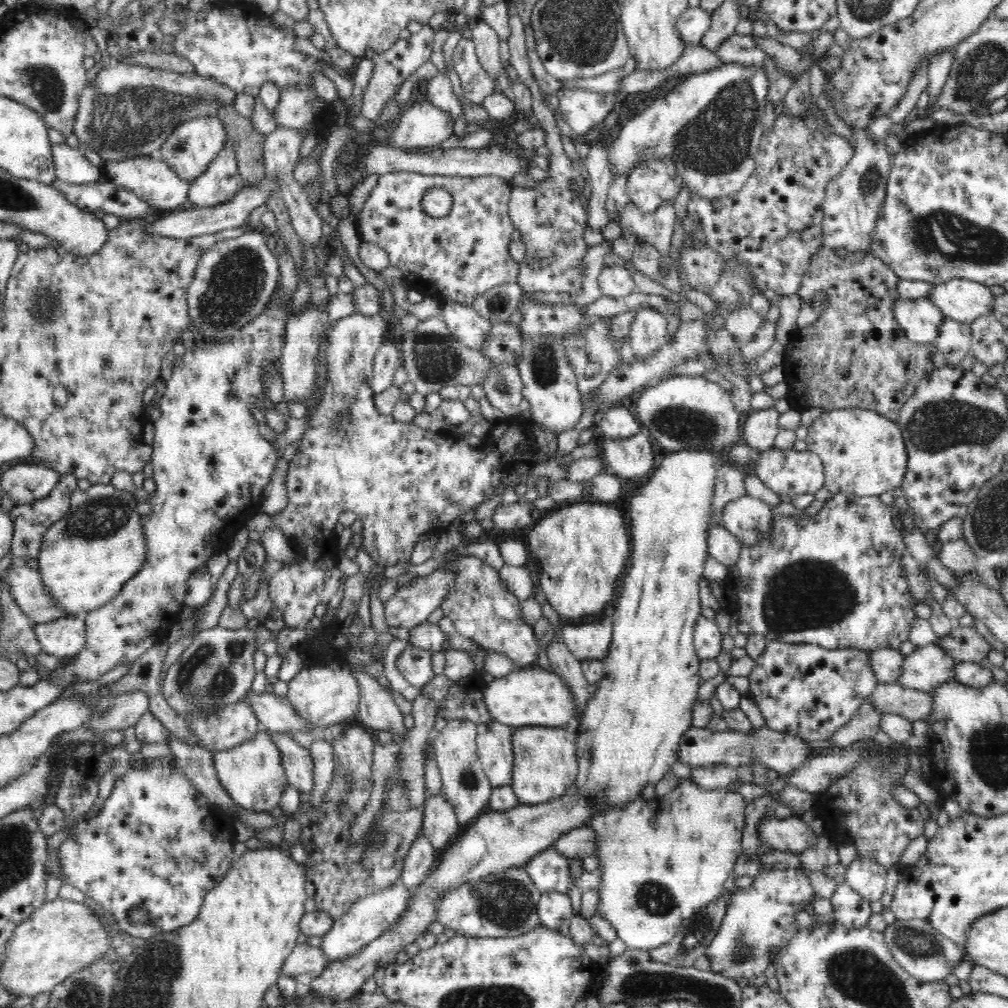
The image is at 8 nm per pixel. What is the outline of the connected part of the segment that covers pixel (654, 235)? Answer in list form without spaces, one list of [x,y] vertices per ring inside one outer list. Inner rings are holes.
[[[628,202],[620,212],[618,225],[622,232],[636,237],[638,242],[649,242],[663,258],[663,266],[669,257],[670,238],[676,226],[676,214],[672,202],[664,202],[658,210],[644,214]]]

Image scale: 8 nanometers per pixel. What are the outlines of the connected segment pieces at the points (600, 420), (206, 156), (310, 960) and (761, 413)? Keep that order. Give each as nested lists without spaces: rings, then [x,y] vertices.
[[[627,403],[612,405],[605,409],[597,418],[595,425],[598,436],[612,440],[630,438],[640,433],[640,422],[636,420],[632,406]]]
[[[196,118],[189,122],[184,122],[178,126],[177,130],[166,142],[162,144],[158,156],[171,166],[175,173],[188,182],[197,178],[206,170],[214,156],[222,149],[222,146],[229,140],[222,122],[216,118]]]
[[[307,943],[298,944],[286,960],[281,975],[292,976],[303,989],[319,978],[330,964],[331,961],[320,948],[314,948]]]
[[[777,407],[764,410],[752,410],[742,426],[742,444],[757,451],[768,450],[774,446],[779,430],[779,416],[782,411]]]

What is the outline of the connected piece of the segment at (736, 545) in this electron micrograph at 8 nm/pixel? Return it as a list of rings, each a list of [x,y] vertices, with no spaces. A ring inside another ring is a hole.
[[[722,525],[710,527],[707,540],[709,556],[715,558],[728,570],[740,558],[740,548],[742,546],[741,541],[734,534],[725,530]]]

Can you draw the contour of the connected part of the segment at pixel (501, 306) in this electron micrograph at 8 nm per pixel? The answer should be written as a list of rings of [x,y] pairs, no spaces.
[[[517,282],[499,284],[479,294],[471,307],[492,323],[506,322],[518,311],[522,294]]]

